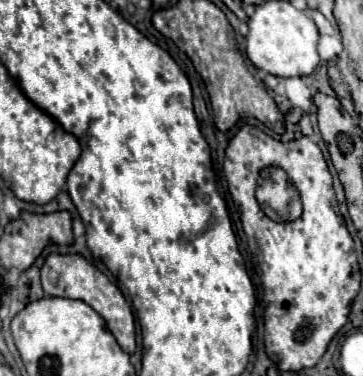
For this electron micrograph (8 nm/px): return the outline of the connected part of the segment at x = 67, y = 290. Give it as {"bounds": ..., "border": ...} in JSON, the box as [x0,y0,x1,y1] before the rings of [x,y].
{"bounds":[40,254,136,354],"border":[[[50,254],[40,270],[42,278],[42,288],[48,296],[62,296],[62,298],[76,298],[84,300],[88,306],[92,306],[108,324],[110,332],[116,336],[118,344],[132,354],[136,348],[134,340],[134,316],[132,316],[132,306],[126,302],[124,294],[120,288],[110,282],[110,278],[100,272],[92,262],[88,262],[80,254]]]}

